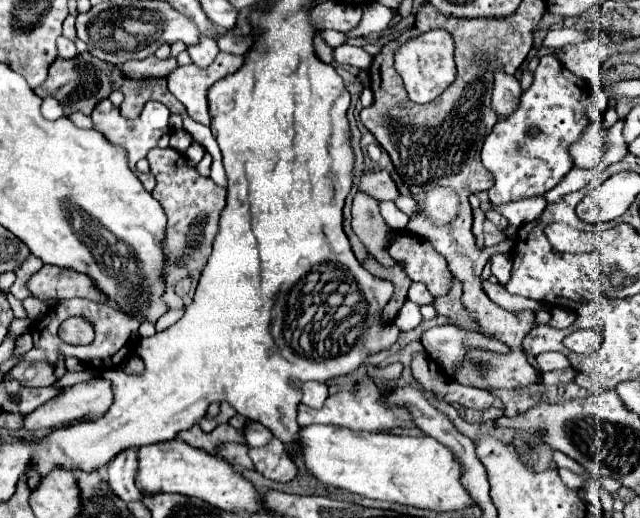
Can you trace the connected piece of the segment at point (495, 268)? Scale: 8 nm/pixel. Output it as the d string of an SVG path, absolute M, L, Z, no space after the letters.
M494 254L490 258L492 264L492 274L500 280L500 284L506 284L510 280L510 268L512 268L512 260L506 254Z

